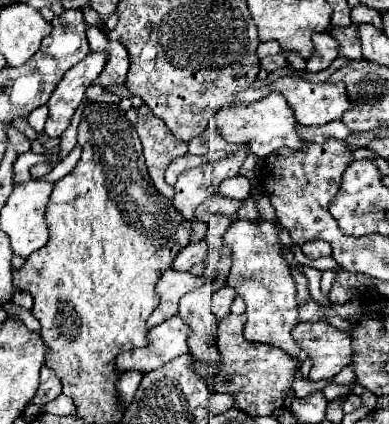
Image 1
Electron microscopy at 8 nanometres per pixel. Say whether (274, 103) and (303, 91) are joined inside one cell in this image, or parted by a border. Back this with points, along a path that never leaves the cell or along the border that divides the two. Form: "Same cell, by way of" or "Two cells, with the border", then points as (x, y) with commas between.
Two cells, with the border (235, 101), (259, 102), (259, 100), (265, 99), (271, 92), (278, 92), (281, 96), (285, 97), (288, 105), (291, 105), (298, 125)

